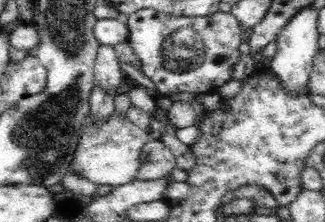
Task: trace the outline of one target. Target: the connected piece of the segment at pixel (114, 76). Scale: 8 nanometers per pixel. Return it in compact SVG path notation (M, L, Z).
M100 45L94 65L95 86L116 92L126 78L118 64L119 59L112 46Z

